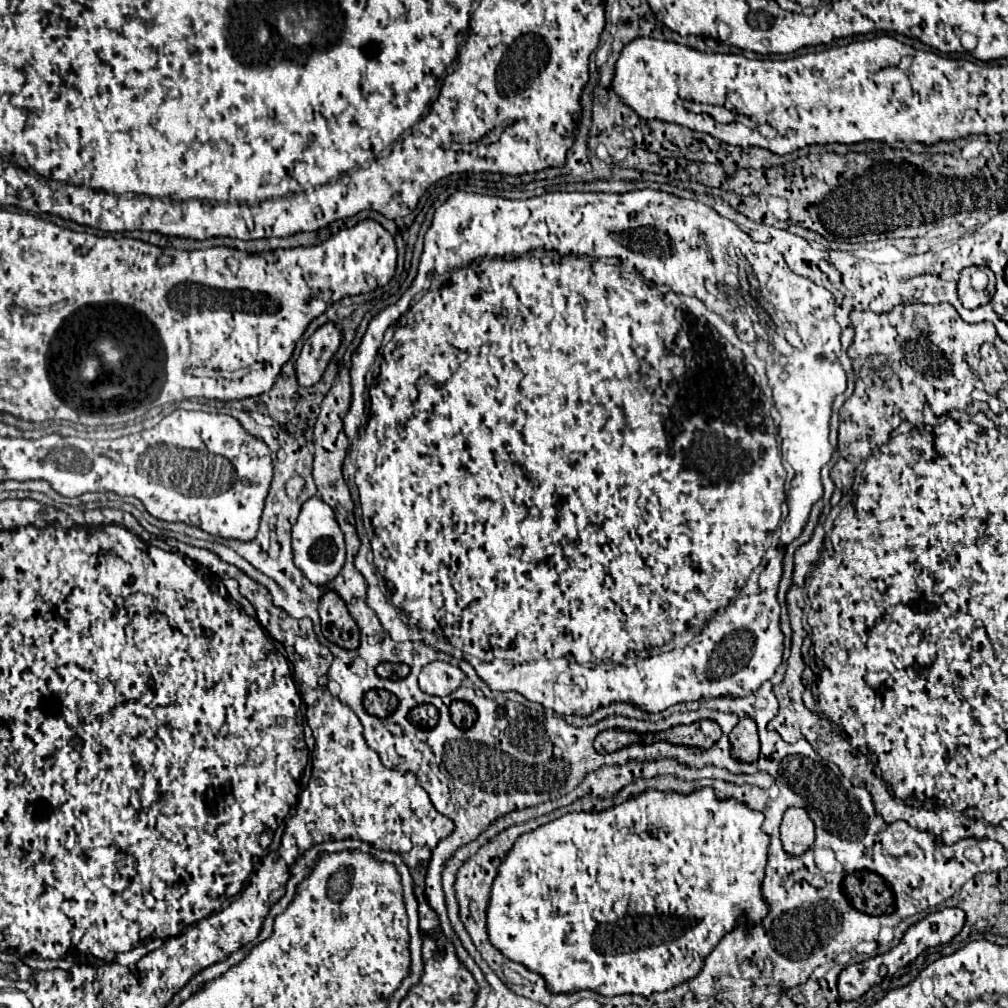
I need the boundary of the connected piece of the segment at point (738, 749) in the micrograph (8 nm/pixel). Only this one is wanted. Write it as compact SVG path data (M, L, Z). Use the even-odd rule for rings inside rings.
M742 718L736 728L730 732L730 744L732 744L732 756L740 762L756 762L760 756L760 740L756 722L752 718Z

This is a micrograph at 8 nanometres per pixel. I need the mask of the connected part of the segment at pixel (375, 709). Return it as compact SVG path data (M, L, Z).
M370 690L364 696L364 708L376 718L388 718L398 708L398 698L388 690Z

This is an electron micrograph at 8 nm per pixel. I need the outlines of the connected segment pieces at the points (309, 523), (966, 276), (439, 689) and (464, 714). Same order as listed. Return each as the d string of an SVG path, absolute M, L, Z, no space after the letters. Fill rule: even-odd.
M316 496L306 500L300 510L298 522L292 528L292 550L296 568L316 586L326 586L330 580L334 580L346 562L344 534L336 522L336 516L332 508Z
M970 266L970 268L964 268L960 272L960 280L958 280L958 296L960 296L960 302L964 304L964 308L978 308L978 306L984 306L992 300L992 292L996 290L996 280L994 280L994 274L990 268L986 266ZM980 270L988 276L988 284L984 290L976 290L972 286L972 274Z
M436 660L422 668L418 682L420 682L422 692L442 698L442 696L450 696L452 692L456 692L464 678L466 674L458 666Z
M454 702L450 706L450 714L454 724L460 728L470 728L476 720L476 710L468 702Z

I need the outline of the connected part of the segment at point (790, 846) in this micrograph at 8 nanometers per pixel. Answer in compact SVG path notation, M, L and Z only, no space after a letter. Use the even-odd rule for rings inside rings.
M790 808L780 826L782 848L790 856L804 854L814 844L814 824L804 808Z

